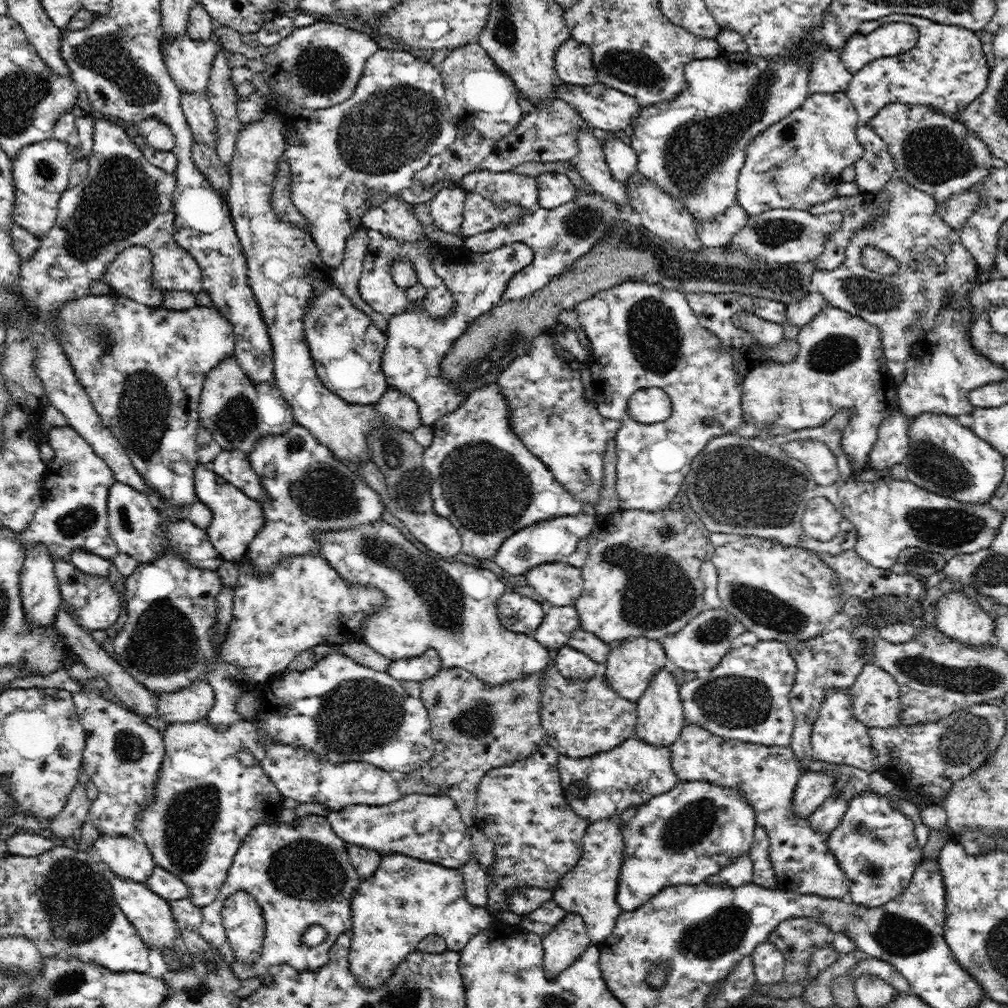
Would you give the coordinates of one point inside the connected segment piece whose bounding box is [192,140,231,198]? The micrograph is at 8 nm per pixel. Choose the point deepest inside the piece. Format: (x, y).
(205, 158)

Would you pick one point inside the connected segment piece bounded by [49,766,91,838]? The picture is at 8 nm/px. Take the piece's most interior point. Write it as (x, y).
(66, 824)

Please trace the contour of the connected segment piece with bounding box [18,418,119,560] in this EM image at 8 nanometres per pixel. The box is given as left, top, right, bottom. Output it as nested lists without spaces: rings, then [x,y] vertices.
[[[42,418],[39,430],[54,449],[55,457],[46,464],[41,488],[42,504],[28,522],[28,528],[18,533],[26,547],[26,554],[34,545],[44,544],[54,560],[69,559],[74,549],[82,549],[105,559],[116,558],[119,548],[110,537],[107,519],[108,490],[116,482],[112,469],[70,425],[52,427]]]

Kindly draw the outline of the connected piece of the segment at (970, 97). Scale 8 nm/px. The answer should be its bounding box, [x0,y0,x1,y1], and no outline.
[845,13,989,124]

